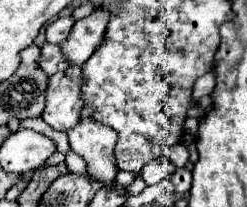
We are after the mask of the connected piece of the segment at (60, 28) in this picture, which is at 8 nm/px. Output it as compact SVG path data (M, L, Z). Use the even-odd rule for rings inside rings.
M63 16L63 18L57 18L55 22L51 22L47 26L47 42L63 44L67 40L73 24L75 24L75 18L71 18L71 16Z

